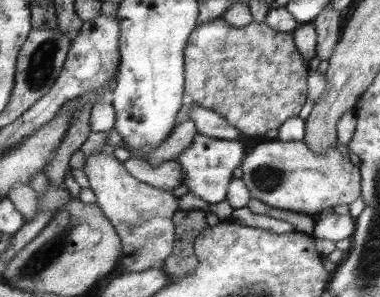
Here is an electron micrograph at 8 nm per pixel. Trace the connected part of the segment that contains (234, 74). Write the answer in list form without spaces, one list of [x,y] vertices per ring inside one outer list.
[[[221,17],[198,24],[190,35],[185,51],[185,96],[222,115],[244,138],[265,136],[270,129],[279,129],[286,119],[299,115],[308,98],[307,80],[313,67],[298,51],[293,32],[275,31],[266,23],[254,21],[235,27]]]

